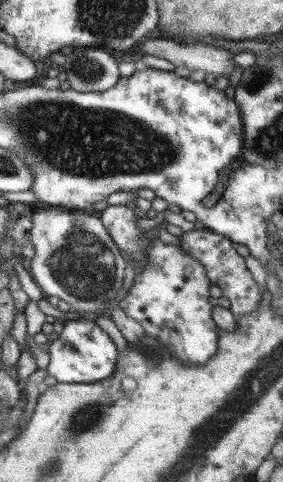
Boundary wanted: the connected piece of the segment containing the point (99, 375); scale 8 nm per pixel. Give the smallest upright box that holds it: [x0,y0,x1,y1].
[47,318,119,385]

